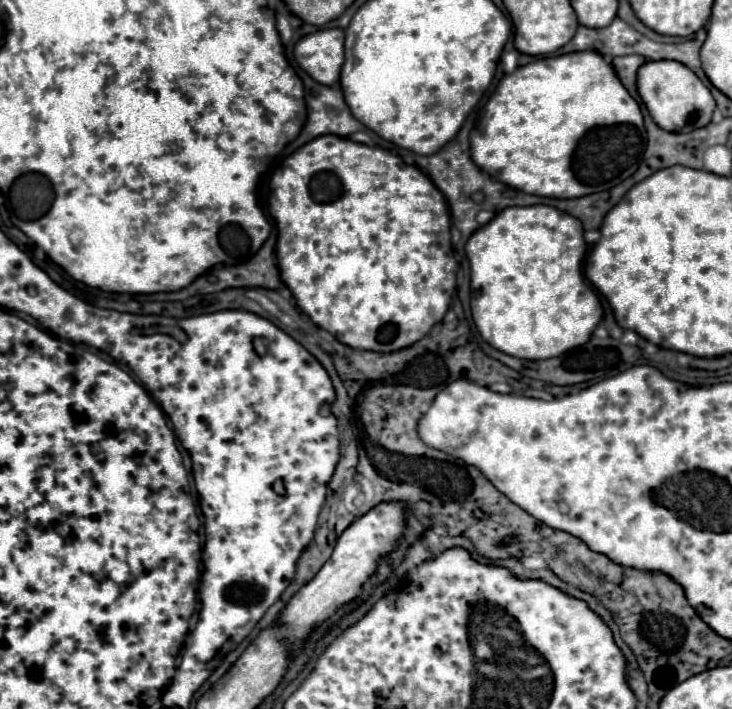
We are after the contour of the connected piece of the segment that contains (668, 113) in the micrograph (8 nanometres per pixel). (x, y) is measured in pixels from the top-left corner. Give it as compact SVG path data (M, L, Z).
M646 61L636 73L636 89L650 117L664 131L690 133L706 127L716 109L716 101L708 87L686 69L686 65L678 65L678 61Z

